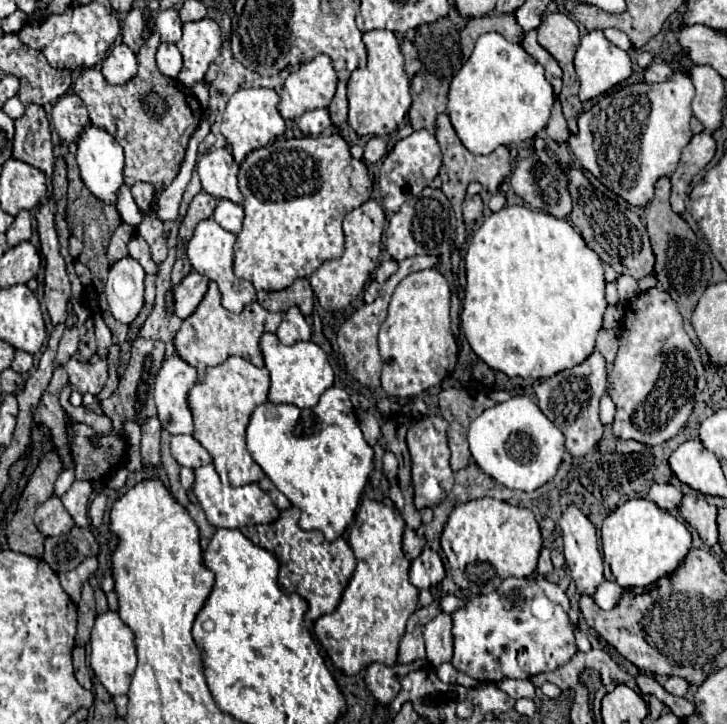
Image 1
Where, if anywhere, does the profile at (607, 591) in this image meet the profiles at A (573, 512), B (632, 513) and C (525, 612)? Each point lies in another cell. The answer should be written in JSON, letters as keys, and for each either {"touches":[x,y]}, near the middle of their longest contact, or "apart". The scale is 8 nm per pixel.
{"A":{"touches":[596,587]},"B":{"touches":[619,585]},"C":"apart"}

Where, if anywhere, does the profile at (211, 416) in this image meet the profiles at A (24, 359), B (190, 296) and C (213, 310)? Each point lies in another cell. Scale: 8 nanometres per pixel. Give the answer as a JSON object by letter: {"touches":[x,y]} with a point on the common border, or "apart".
{"A":"apart","B":"apart","C":{"touches":[226,359]}}

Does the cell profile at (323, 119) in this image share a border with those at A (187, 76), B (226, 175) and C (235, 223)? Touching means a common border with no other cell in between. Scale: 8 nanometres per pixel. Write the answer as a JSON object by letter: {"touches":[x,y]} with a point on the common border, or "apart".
{"A":"apart","B":"apart","C":"apart"}

